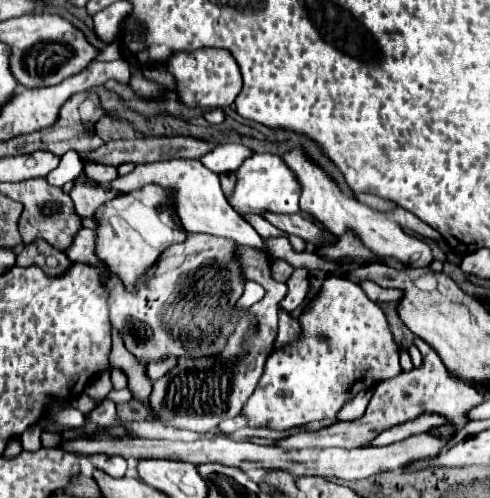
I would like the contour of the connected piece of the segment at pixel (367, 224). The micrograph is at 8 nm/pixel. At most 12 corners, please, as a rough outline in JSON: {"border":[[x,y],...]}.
{"border":[[301,148],[299,212],[333,236],[353,232],[371,252],[405,266],[433,262],[427,244],[351,196]]}

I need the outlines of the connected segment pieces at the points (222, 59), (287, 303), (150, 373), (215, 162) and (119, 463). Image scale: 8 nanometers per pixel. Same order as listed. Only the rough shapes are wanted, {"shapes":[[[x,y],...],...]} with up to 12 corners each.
{"shapes":[[[227,50],[175,54],[167,70],[189,107],[227,108],[243,86]],[[305,268],[294,269],[286,282],[281,310],[291,312],[303,302],[309,287]],[[155,362],[145,368],[145,374],[151,382],[161,378],[173,364]],[[243,144],[215,146],[199,162],[215,174],[235,172],[253,152]],[[93,454],[95,468],[123,478],[127,462],[121,456]]]}

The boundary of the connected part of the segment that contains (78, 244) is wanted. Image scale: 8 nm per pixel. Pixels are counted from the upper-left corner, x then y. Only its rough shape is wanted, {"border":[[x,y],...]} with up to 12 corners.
{"border":[[81,228],[67,258],[103,268],[95,258],[95,232]]}

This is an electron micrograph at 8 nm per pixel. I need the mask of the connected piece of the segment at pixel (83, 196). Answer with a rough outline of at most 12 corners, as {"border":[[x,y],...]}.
{"border":[[87,184],[73,186],[71,200],[79,218],[91,218],[93,210],[119,192],[95,188]]}

